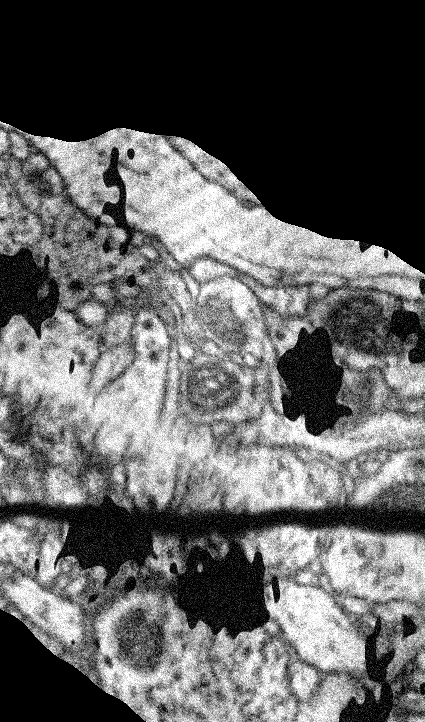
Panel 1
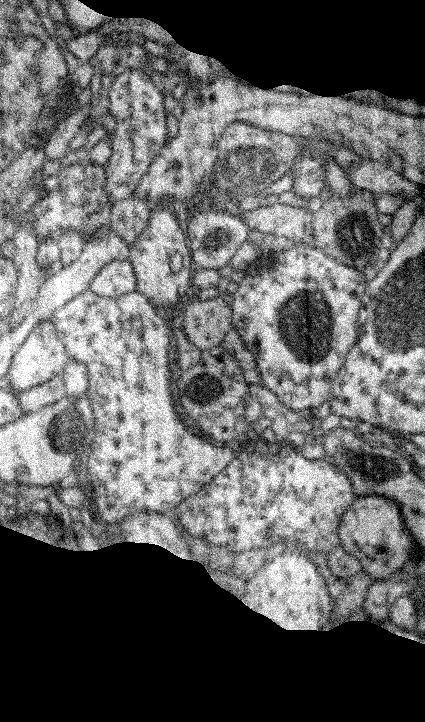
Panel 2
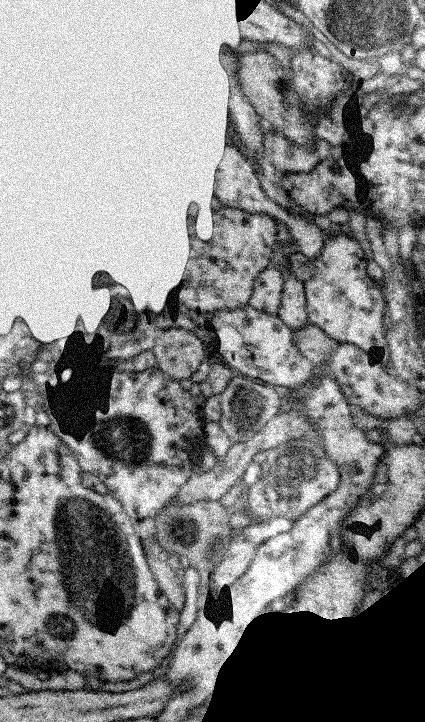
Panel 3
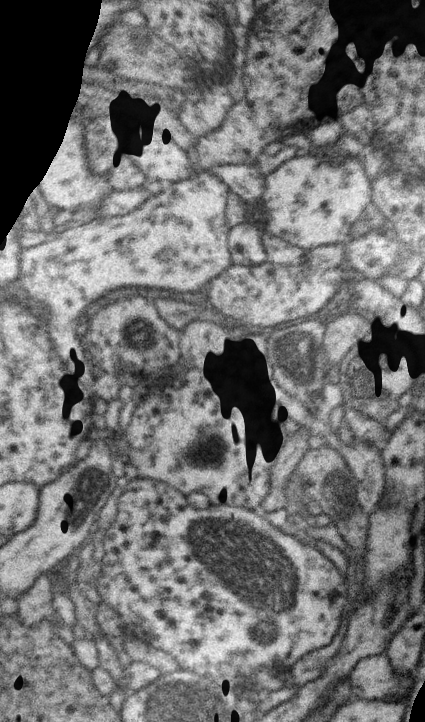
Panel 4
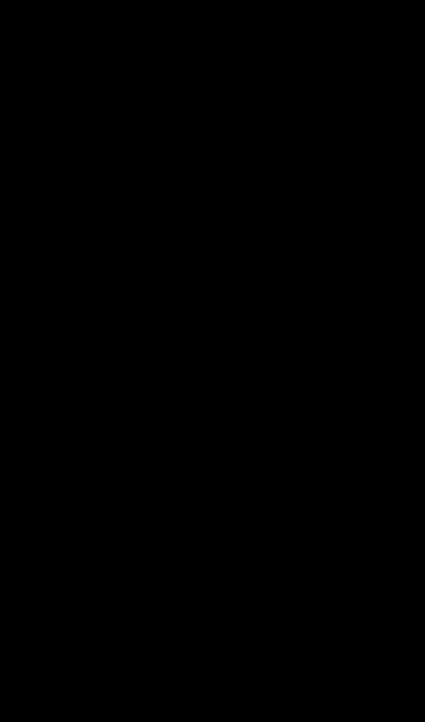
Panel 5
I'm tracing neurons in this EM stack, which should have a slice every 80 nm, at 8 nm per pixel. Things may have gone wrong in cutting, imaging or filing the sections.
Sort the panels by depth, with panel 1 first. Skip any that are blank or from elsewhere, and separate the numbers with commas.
1, 4, 3, 2

